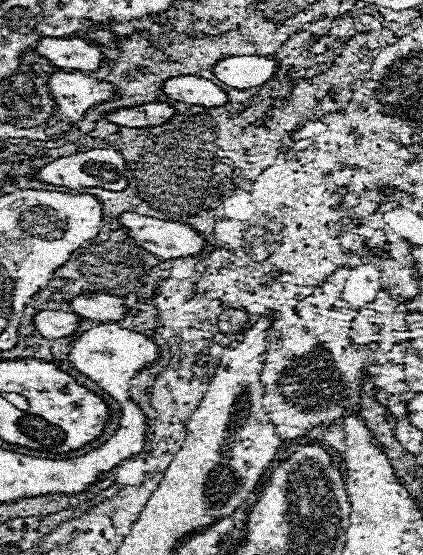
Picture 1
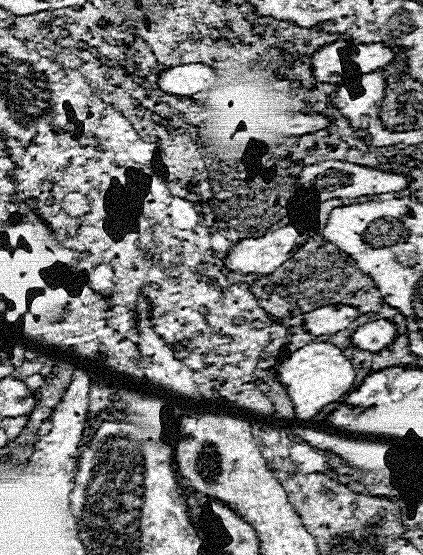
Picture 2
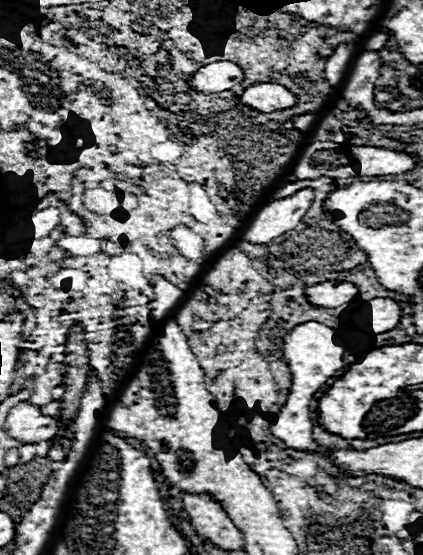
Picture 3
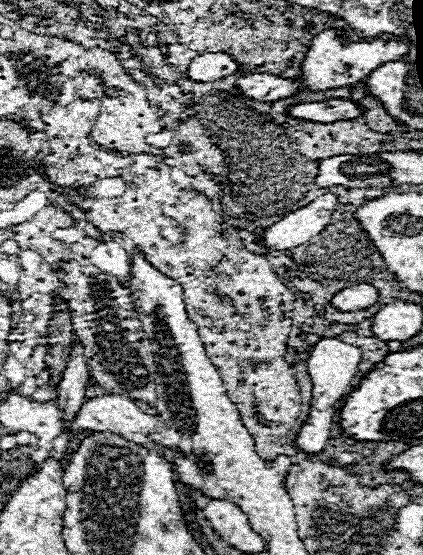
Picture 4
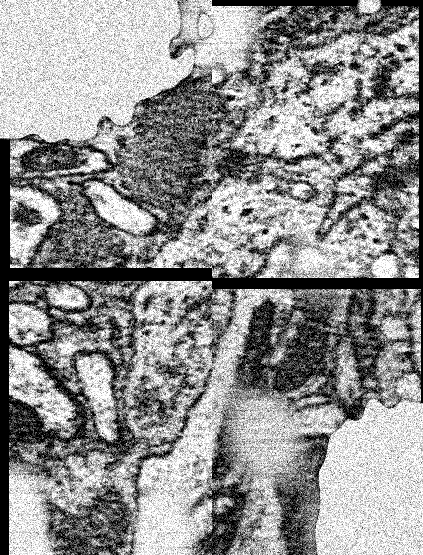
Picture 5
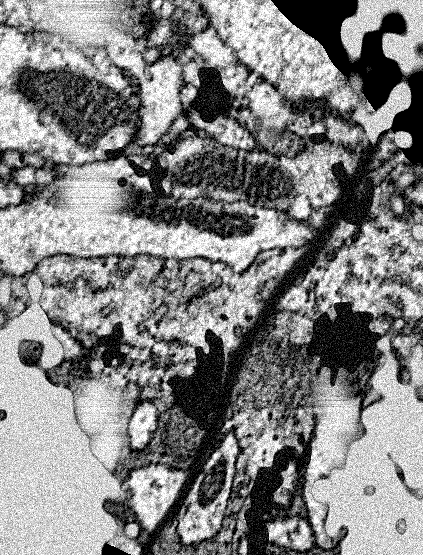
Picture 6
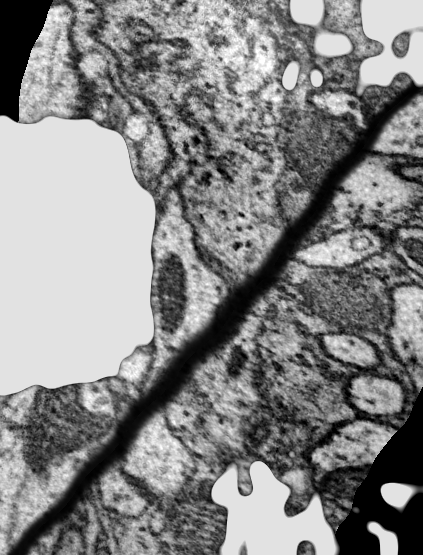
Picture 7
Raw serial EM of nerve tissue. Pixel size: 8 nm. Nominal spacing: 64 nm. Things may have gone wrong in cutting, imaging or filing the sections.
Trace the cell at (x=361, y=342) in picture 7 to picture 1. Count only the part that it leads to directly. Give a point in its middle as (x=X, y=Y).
(x=99, y=306)

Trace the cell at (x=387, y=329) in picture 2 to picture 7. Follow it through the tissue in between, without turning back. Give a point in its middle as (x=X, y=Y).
(x=374, y=396)

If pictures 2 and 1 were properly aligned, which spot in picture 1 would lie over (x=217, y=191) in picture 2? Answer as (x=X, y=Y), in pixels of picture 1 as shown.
(x=202, y=179)

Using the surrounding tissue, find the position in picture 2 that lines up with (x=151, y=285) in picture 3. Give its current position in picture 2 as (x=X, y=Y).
(x=130, y=294)

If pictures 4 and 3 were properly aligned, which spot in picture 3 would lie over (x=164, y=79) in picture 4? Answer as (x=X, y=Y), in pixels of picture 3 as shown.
(x=178, y=88)

